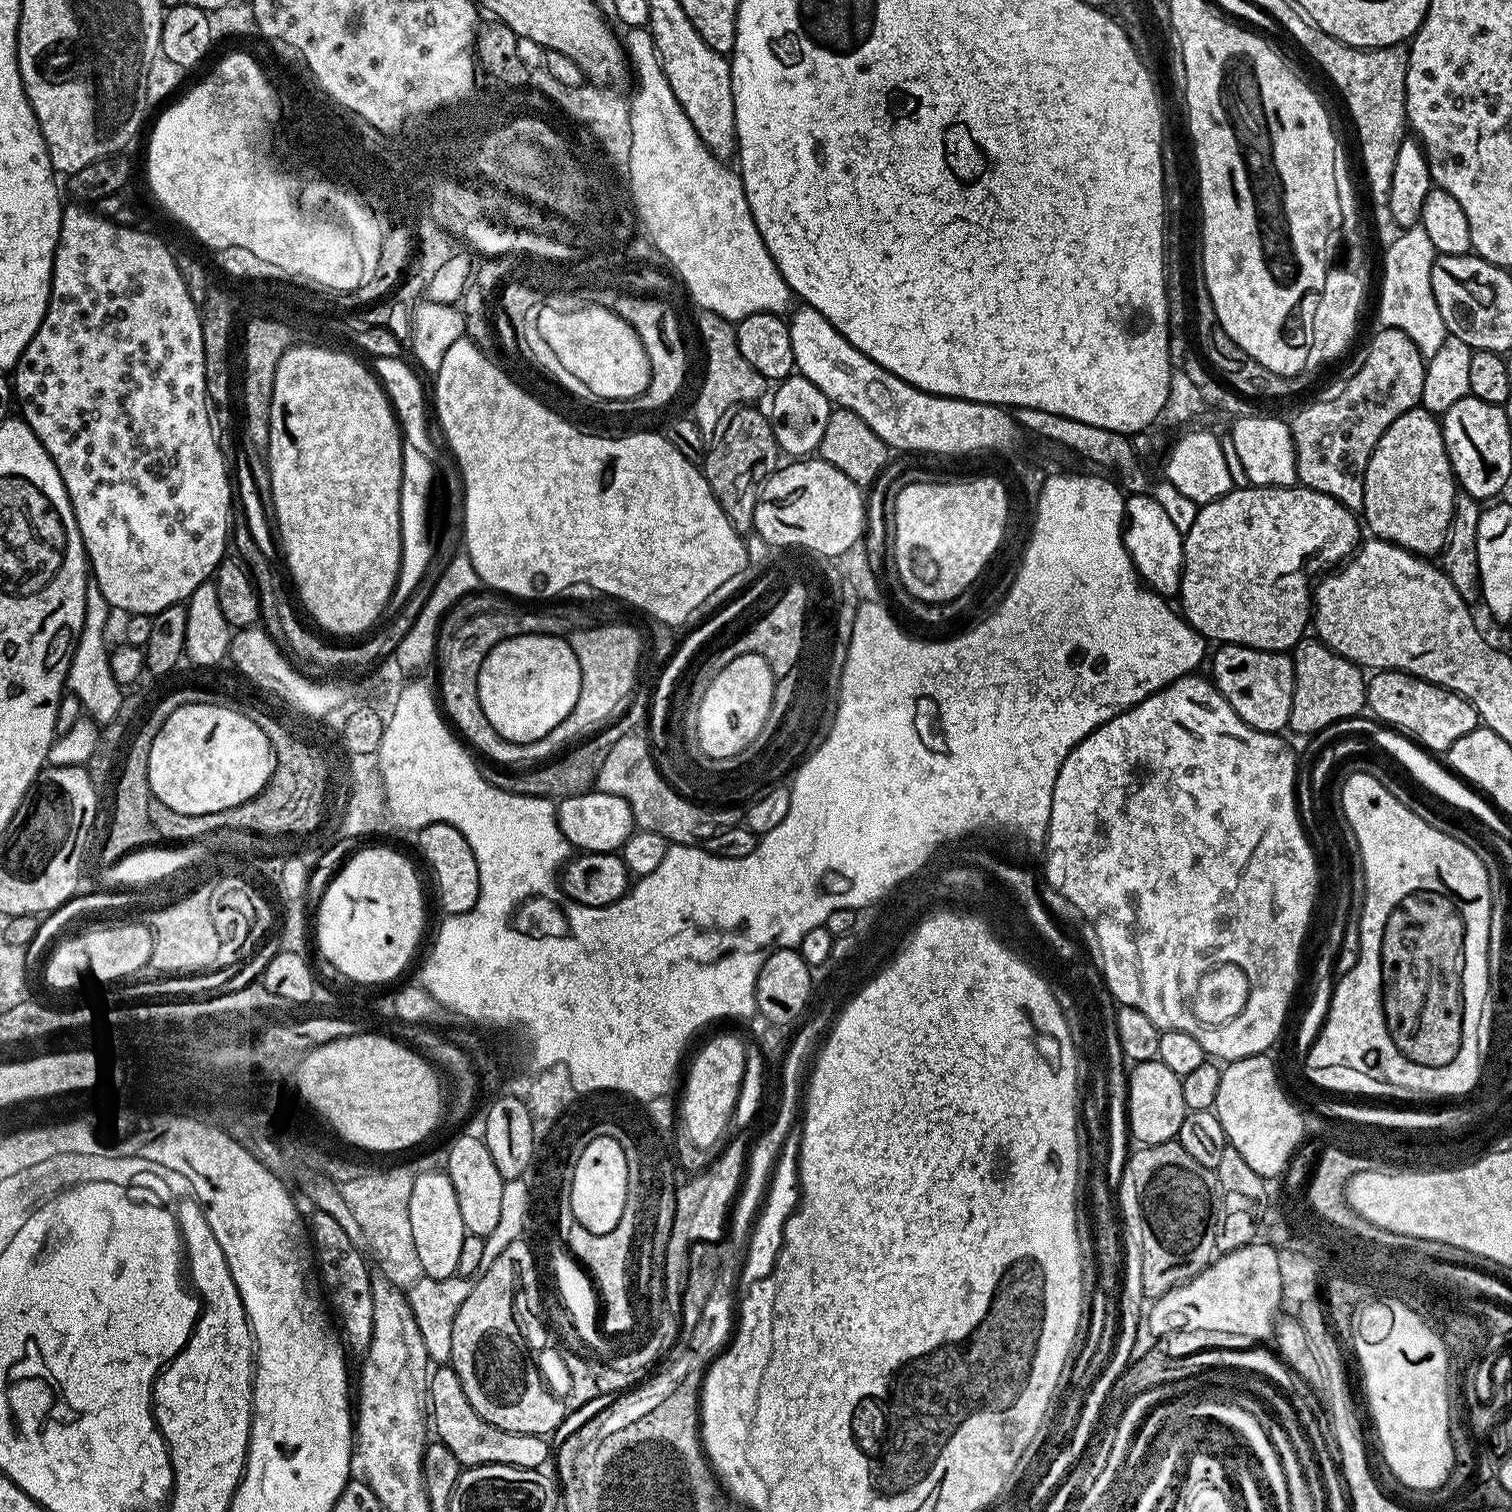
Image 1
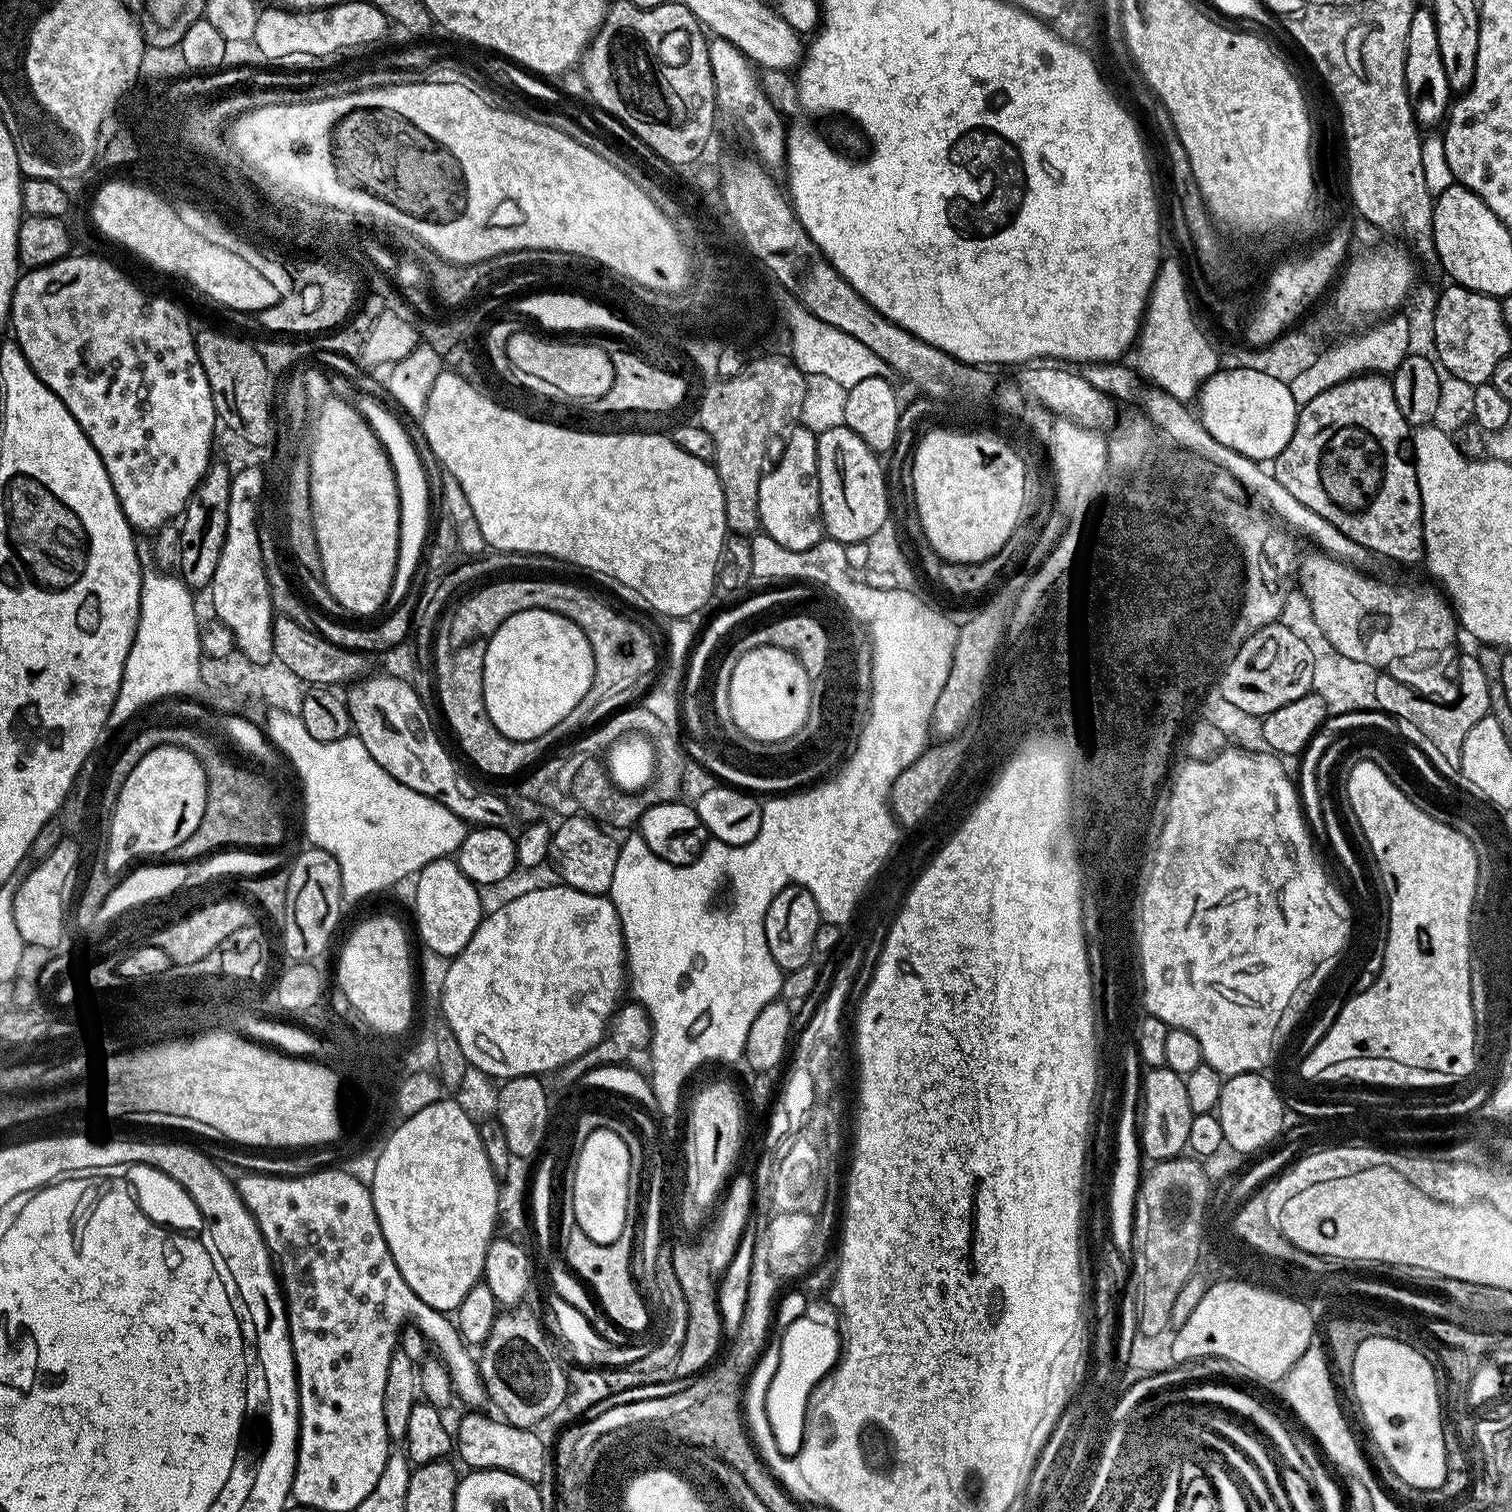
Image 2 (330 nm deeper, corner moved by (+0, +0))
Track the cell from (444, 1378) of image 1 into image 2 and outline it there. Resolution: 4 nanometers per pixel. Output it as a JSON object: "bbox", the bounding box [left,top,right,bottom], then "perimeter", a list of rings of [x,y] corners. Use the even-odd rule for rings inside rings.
{"bbox":[454,1410,550,1485],"perimeter":[[[468,1410],[465,1413],[456,1428],[454,1424],[454,1452],[460,1455],[465,1469],[493,1468],[514,1474],[531,1484],[543,1485],[544,1475],[550,1472],[550,1448],[544,1445],[539,1431],[519,1428],[495,1415],[483,1416],[485,1413],[480,1410]]]}

